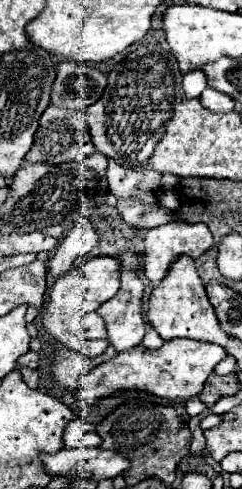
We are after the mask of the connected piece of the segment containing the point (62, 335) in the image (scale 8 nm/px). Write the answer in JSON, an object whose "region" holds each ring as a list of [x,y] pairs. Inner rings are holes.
{"region":[[[97,255],[91,257],[85,265],[67,271],[63,277],[59,277],[49,293],[49,303],[43,315],[43,327],[65,347],[85,355],[85,357],[97,357],[101,355],[107,347],[107,339],[97,339],[97,341],[87,341],[87,339],[75,339],[73,333],[65,333],[65,321],[77,315],[85,315],[89,311],[95,311],[103,301],[111,299],[119,289],[119,263],[115,257],[109,255]],[[101,345],[101,347],[99,347]],[[101,349],[101,351],[99,351]]]}

